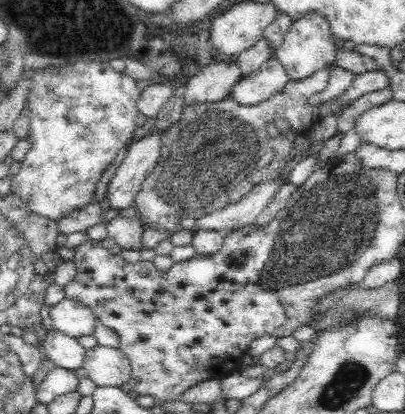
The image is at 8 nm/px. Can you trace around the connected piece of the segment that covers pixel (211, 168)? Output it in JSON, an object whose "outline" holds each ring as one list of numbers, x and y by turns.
{"outline":[[327,68,315,71,308,79,289,81,281,91,254,106,239,105,233,97,185,104,181,119,163,133,157,167,145,178,133,201,140,221,174,234,180,230,177,221,181,217,196,220,225,207,234,187,251,176,255,163,271,149,267,124,283,118,294,130,309,129,315,108,308,99,326,88,330,74]]}

